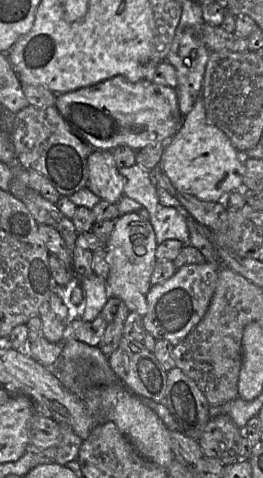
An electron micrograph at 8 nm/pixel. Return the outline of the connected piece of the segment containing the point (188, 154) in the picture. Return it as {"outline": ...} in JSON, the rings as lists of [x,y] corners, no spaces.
{"outline":[[[201,91],[193,109],[169,140],[161,157],[160,170],[179,191],[201,201],[222,201],[230,193],[243,190],[243,157],[226,134],[208,120]]]}

